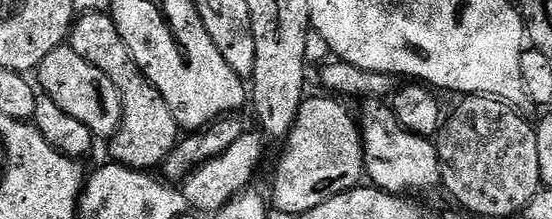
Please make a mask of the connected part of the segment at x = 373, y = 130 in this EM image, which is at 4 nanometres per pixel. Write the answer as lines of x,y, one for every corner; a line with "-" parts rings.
370,100
360,110
362,147
366,168
365,177
379,190
399,196
418,196
421,190
430,190
441,183
440,160
437,145
431,139
408,132
396,120
393,109
386,110
381,101

